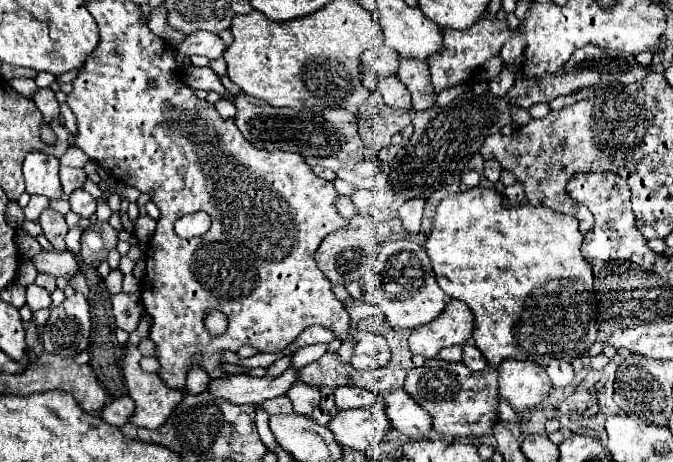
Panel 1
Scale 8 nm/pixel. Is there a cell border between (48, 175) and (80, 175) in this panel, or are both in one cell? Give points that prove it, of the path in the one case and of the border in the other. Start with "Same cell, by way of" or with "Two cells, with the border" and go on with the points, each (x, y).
Two cells, with the border (61, 165), (61, 168), (59, 169), (59, 177), (61, 180), (63, 190), (63, 198)

